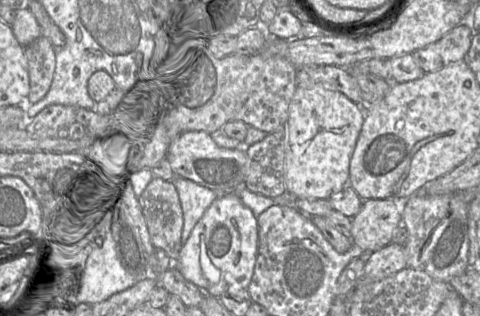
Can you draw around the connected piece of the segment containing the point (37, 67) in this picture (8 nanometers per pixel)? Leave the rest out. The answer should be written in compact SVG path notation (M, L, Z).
M44 35L23 47L30 79L27 98L33 104L42 99L51 86L56 66L56 48Z

